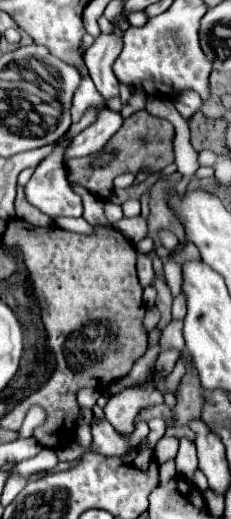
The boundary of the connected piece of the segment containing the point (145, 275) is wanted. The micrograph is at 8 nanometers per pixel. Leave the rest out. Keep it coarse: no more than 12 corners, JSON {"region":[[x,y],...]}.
{"region":[[138,252],[137,275],[141,285],[153,283],[153,264],[145,254]]}

